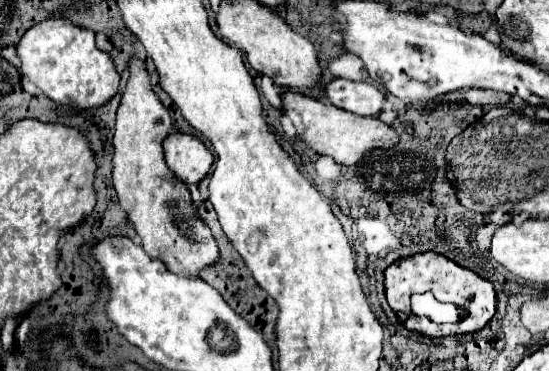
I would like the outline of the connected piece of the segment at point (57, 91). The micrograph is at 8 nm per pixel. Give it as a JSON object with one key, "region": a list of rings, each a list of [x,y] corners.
{"region":[[[45,19],[25,31],[17,45],[21,73],[35,83],[49,99],[79,109],[107,103],[119,89],[119,73],[109,55],[95,45],[95,33],[69,19]]]}

